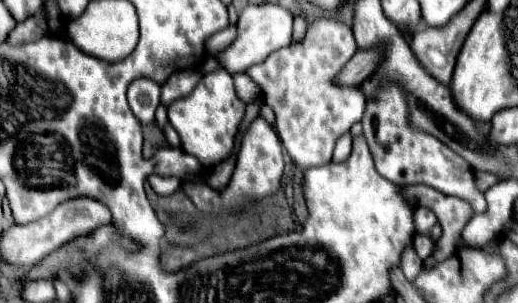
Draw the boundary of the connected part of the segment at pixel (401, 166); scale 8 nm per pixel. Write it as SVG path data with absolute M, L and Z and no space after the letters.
M384 81L378 91L378 99L366 103L362 125L376 171L396 185L416 185L416 183L430 185L446 195L454 195L468 201L474 213L482 213L486 209L486 201L476 185L472 167L464 167L464 159L452 153L452 149L446 147L442 141L438 141L436 137L410 129L406 115L408 105L404 91L398 83Z

